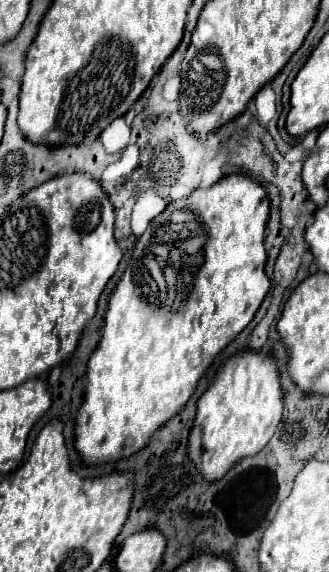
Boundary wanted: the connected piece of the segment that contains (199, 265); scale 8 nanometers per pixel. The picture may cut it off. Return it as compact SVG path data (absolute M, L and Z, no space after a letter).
M229 175L219 179L215 185L207 187L207 189L197 189L193 191L187 199L183 201L173 201L167 205L167 209L163 213L159 213L147 227L147 231L137 239L133 257L127 263L127 269L121 277L121 281L117 283L111 299L109 299L109 307L105 313L105 327L103 327L103 337L97 345L97 349L93 351L89 363L87 363L87 387L85 387L85 399L81 403L81 407L77 409L75 415L75 449L81 455L83 465L93 467L93 465L103 465L103 463L111 463L117 459L125 459L135 455L137 451L141 451L153 437L153 433L163 427L171 417L175 417L185 403L189 401L189 397L195 393L197 383L201 379L201 375L205 373L205 369L213 363L213 359L251 323L251 319L255 317L259 305L263 303L265 295L271 289L271 281L265 275L265 261L267 261L267 253L263 247L263 239L265 239L265 225L269 219L269 199L265 189L251 181L247 175Z

